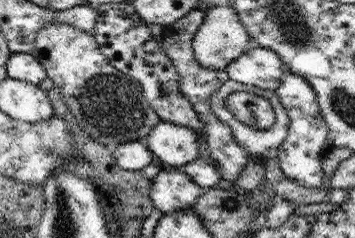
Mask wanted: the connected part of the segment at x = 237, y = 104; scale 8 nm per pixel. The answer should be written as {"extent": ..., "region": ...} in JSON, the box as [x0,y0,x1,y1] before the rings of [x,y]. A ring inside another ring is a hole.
{"extent":[225,88,276,130],"region":[[[246,88],[229,95],[225,107],[240,122],[257,130],[271,127],[276,120],[271,102]]]}

